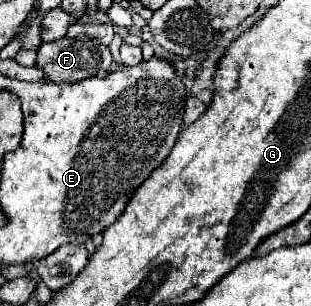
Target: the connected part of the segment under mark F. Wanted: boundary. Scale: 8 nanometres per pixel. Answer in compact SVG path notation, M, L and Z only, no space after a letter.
M81 34L77 38L61 38L55 42L41 44L37 50L37 68L41 68L49 82L79 82L91 76L105 76L111 70L113 58L109 46L101 40Z

